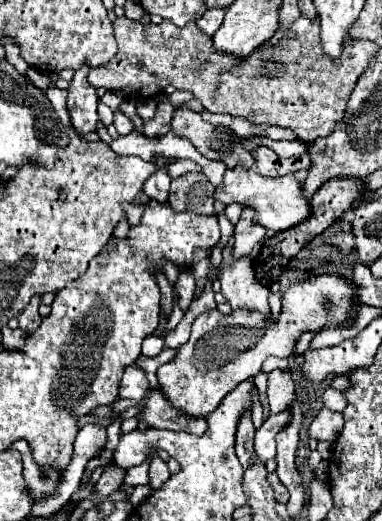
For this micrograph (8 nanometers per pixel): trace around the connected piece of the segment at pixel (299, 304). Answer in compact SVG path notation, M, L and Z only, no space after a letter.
M323 273L307 277L303 283L295 283L283 291L283 309L277 325L265 321L259 313L233 311L231 315L223 315L219 309L211 309L195 319L189 341L177 349L173 361L157 369L159 389L179 411L207 417L231 389L255 375L269 355L289 357L303 331L315 333L323 327L349 325L347 313L355 295L357 291L353 291L351 281Z

